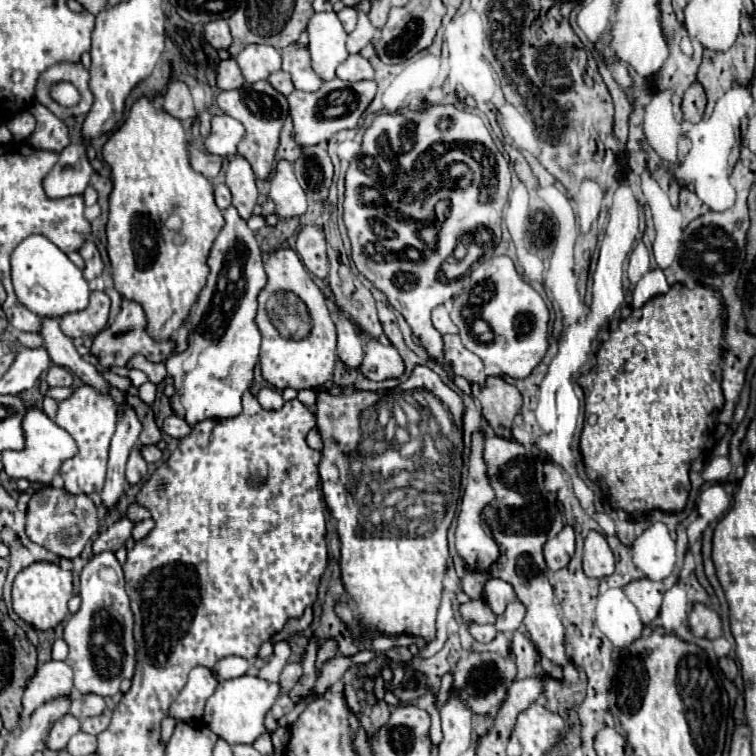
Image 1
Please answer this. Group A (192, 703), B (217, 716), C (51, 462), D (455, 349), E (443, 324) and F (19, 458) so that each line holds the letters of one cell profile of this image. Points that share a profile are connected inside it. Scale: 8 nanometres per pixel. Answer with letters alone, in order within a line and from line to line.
A
B
C F
D
E

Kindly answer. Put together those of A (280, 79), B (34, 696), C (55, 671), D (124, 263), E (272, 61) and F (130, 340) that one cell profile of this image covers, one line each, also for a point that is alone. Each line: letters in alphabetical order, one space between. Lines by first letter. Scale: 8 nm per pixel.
A
B C
D
E
F

